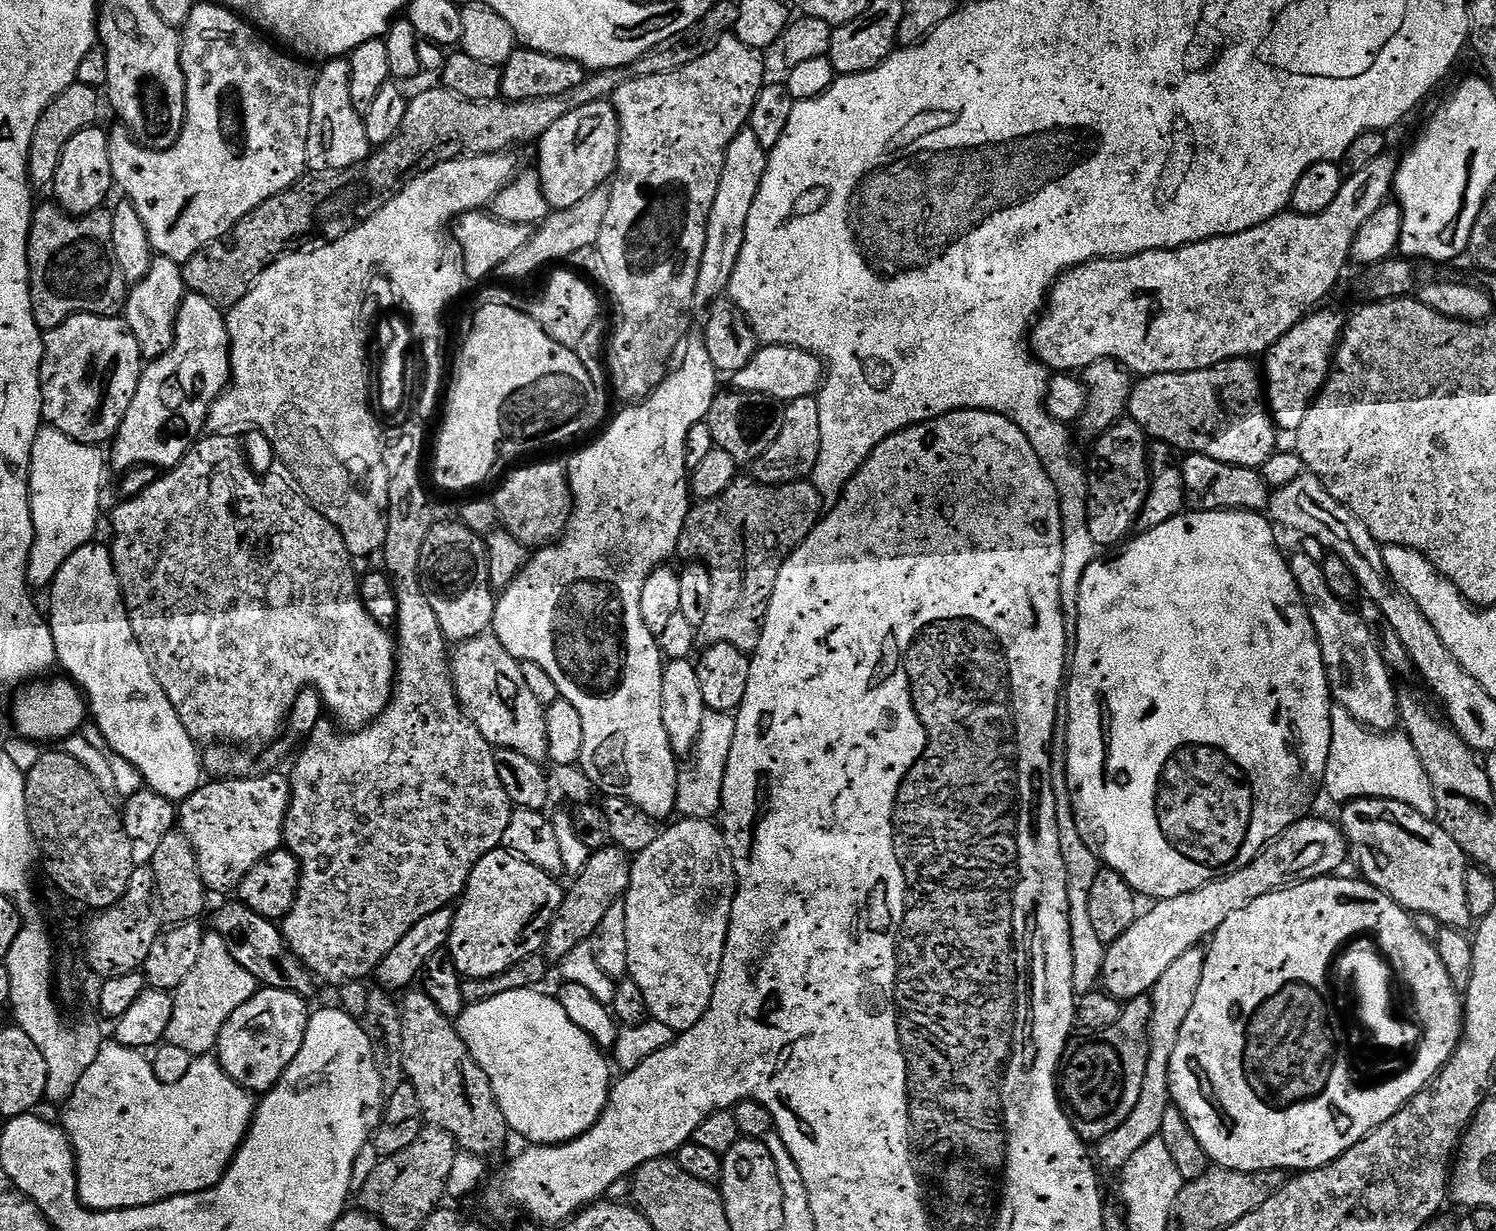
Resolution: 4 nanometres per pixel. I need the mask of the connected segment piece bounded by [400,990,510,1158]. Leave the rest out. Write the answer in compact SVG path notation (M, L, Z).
M416 990L403 993L404 1000L402 996L402 1066L407 1083L412 1083L416 1100L424 1111L423 1119L450 1133L463 1151L488 1158L510 1136L508 1124L503 1118L498 1119L491 1103L472 1105L464 1085L464 1072L460 1069L460 1060L469 1059L468 1048L456 1031L453 1017L447 1016L427 991L412 991Z

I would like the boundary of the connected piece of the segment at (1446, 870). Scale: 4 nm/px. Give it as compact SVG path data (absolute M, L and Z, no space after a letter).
M1361 798L1347 801L1343 808L1338 823L1348 840L1349 853L1360 859L1363 879L1388 893L1406 909L1434 914L1444 926L1464 926L1468 920L1468 880L1464 875L1470 869L1470 861L1441 824L1397 800Z

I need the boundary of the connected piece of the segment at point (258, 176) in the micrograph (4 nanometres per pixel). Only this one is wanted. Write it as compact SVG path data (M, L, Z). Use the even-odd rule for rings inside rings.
M200 2L193 8L190 18L182 29L180 61L184 71L184 83L188 86L188 97L186 98L184 129L178 142L174 142L174 146L170 146L166 150L145 148L144 145L137 144L132 133L123 126L116 126L116 129L111 129L108 132L108 157L110 158L110 170L114 184L124 191L125 197L136 208L138 216L146 228L146 234L149 235L153 253L156 256L165 256L177 262L189 260L207 244L213 244L216 240L222 239L239 220L246 218L246 214L250 214L255 208L262 206L262 202L274 198L279 192L287 192L297 180L305 175L308 168L306 146L310 138L312 90L314 87L314 80L310 72L308 76L309 65L307 63L301 62L295 55L285 54L275 43L265 39L247 19L241 18L230 8L223 8L219 2L212 2L212 4Z

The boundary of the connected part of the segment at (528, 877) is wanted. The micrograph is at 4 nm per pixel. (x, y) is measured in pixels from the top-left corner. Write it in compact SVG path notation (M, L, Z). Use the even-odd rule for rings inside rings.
M503 846L484 855L474 866L468 887L458 901L454 926L446 945L461 977L500 976L510 970L510 966L522 962L522 958L537 955L538 948L524 944L524 931L543 908L559 908L565 894L560 883L557 877L549 876Z

